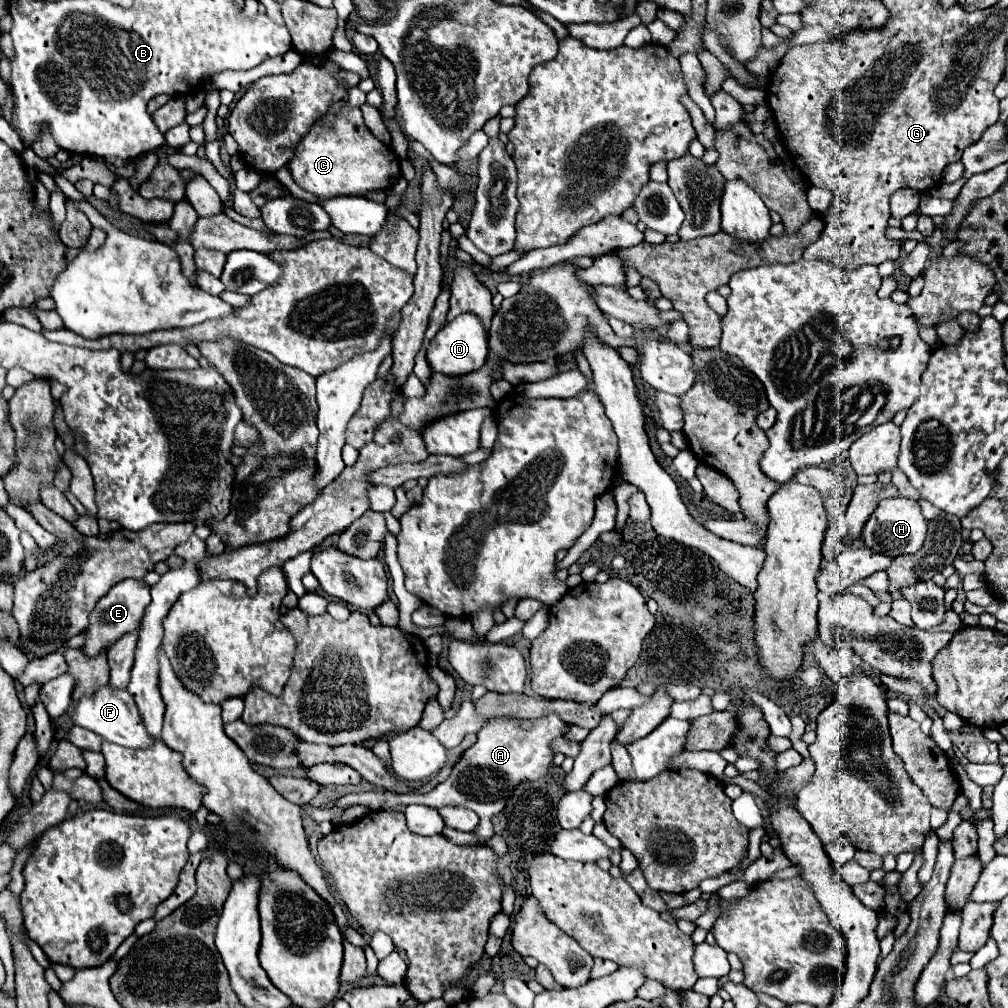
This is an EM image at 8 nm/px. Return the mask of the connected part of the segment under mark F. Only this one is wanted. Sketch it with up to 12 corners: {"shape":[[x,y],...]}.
{"shape":[[100,688],[72,722],[126,748],[150,748],[128,690]]}

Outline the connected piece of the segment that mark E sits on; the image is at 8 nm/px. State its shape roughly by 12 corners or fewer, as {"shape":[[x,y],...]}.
{"shape":[[122,580],[88,618],[82,650],[108,652],[138,628],[150,600],[142,580]]}

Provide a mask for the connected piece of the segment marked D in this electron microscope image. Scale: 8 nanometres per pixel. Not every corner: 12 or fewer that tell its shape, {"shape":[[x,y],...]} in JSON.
{"shape":[[472,314],[430,340],[430,370],[452,378],[482,368],[488,334]]}

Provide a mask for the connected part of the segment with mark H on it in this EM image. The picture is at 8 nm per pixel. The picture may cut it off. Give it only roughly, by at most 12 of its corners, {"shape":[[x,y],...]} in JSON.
{"shape":[[886,498],[864,526],[874,552],[922,548],[928,522],[916,500]]}

